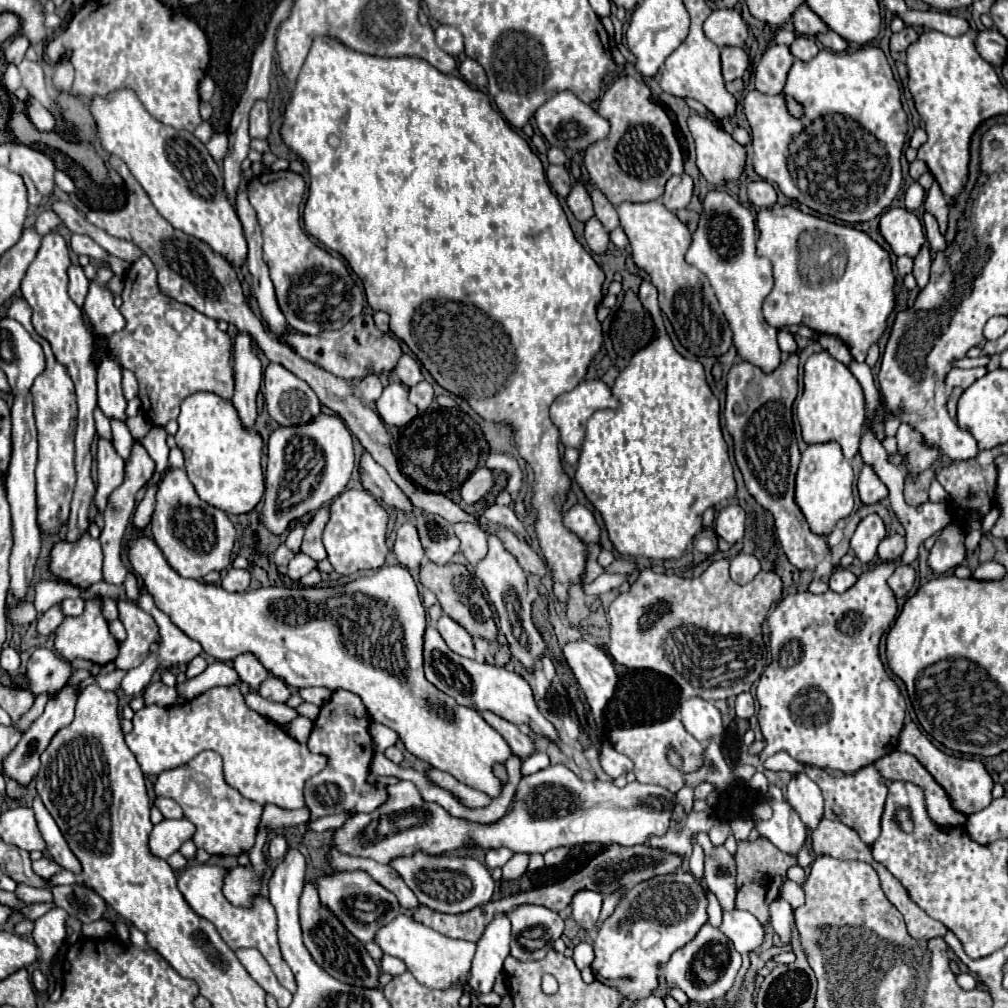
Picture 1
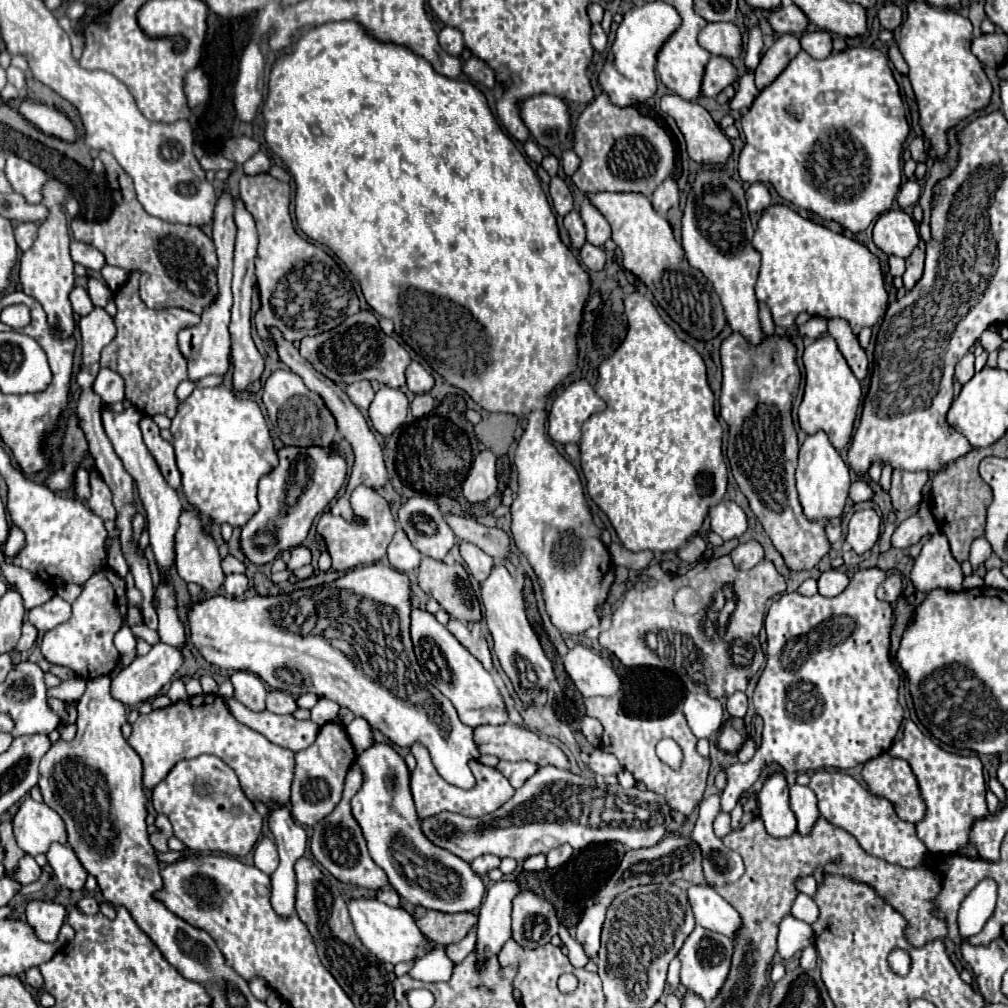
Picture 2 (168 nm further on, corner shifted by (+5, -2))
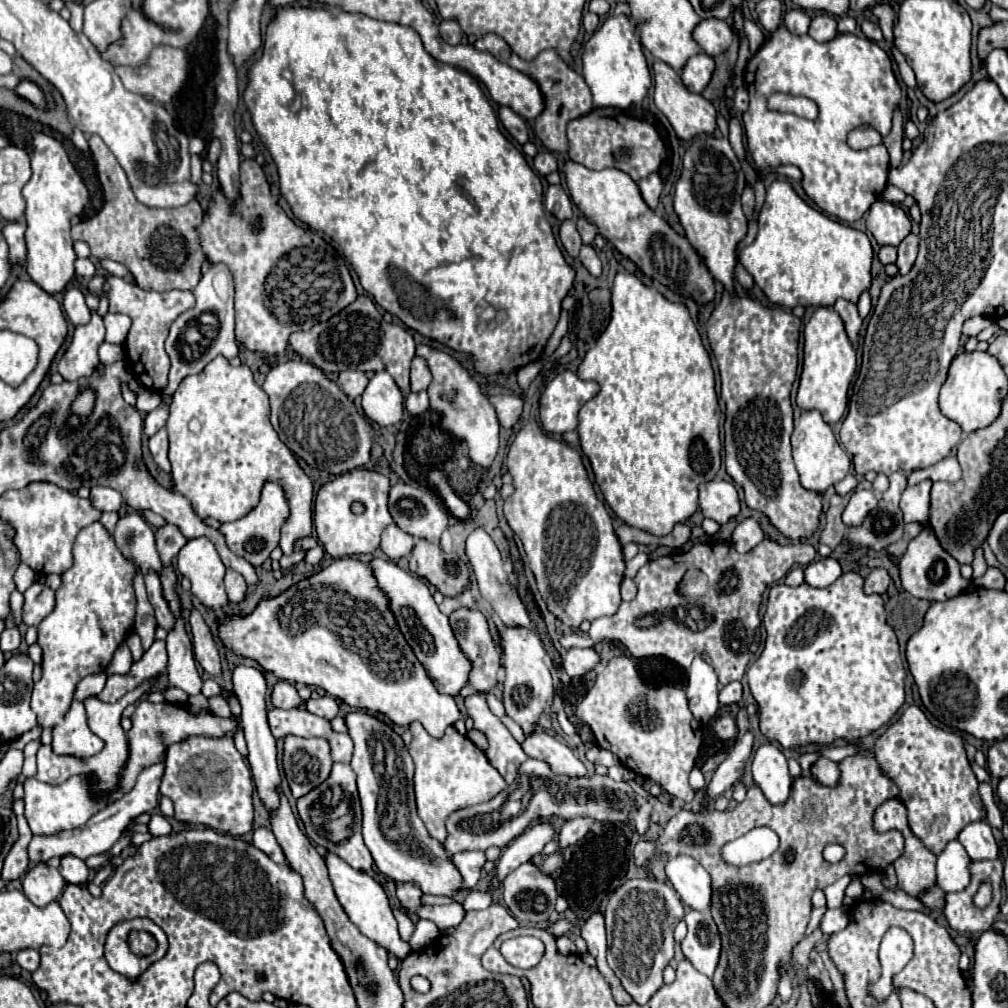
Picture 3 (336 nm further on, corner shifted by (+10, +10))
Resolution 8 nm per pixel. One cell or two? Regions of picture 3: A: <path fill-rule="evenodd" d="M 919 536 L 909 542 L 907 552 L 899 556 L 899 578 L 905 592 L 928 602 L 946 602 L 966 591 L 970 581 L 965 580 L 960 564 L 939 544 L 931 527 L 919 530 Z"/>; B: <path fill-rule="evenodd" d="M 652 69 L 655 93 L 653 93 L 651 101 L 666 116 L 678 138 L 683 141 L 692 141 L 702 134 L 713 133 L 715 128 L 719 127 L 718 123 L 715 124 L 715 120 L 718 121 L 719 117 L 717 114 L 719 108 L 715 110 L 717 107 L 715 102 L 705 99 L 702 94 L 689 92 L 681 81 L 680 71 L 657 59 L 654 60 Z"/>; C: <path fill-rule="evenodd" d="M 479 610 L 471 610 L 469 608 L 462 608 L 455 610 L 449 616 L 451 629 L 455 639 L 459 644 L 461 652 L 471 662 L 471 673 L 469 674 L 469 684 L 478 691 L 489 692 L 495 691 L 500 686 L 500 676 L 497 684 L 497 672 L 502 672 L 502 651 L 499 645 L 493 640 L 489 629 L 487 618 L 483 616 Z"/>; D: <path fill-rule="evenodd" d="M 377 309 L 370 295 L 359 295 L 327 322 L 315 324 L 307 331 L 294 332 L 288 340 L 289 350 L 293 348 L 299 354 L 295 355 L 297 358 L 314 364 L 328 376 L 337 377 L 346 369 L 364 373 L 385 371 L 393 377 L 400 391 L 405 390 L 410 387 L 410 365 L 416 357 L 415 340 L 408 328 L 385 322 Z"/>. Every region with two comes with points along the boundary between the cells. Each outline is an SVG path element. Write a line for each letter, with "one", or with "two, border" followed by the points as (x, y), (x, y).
A: one
B: one
C: one
D: one

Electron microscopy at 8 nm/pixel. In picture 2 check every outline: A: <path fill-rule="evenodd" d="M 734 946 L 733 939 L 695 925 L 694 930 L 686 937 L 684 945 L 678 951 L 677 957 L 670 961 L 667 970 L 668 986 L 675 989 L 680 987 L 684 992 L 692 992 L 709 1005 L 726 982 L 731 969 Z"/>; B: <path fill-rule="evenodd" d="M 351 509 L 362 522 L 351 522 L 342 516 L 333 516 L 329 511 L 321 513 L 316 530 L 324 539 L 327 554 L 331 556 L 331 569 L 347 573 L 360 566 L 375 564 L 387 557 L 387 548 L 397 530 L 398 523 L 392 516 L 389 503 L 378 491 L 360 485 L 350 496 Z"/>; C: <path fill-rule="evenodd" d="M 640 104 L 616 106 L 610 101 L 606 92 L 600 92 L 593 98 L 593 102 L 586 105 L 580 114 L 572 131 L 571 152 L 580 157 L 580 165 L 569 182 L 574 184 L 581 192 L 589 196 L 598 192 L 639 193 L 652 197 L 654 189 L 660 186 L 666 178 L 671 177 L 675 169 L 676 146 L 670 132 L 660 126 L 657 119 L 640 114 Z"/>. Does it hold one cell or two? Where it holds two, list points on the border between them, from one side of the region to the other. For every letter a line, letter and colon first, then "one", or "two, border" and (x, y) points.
A: two, border (677, 957), (676, 959), (680, 965), (678, 972), (680, 986)
B: one
C: one

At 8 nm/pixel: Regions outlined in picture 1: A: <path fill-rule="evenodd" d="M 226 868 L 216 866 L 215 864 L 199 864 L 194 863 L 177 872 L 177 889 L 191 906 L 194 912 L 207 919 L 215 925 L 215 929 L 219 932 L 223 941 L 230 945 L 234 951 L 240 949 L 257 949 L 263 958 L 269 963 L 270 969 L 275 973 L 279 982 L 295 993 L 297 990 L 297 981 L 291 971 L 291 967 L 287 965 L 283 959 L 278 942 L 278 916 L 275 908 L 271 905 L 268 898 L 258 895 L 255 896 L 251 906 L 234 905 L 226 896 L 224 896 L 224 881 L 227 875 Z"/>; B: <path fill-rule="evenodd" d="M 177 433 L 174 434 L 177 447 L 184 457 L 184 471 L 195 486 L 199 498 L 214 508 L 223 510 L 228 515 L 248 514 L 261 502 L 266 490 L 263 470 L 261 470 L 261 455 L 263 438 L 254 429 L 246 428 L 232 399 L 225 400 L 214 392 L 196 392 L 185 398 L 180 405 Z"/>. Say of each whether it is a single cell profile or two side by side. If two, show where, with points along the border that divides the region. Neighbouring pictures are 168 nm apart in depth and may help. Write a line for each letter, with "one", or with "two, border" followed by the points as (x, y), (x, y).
A: one
B: one

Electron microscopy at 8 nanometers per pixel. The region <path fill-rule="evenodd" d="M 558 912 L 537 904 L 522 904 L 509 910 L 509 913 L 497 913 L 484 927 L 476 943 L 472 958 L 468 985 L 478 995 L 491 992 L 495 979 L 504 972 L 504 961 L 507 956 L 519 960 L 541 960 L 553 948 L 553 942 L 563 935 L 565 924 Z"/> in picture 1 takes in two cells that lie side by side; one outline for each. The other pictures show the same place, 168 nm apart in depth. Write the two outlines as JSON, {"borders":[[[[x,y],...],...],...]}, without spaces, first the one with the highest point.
{"borders":[[[[522,904],[509,910],[512,925],[510,956],[519,960],[541,960],[553,948],[553,942],[563,935],[565,924],[558,912],[537,904]]],[[[497,913],[484,927],[476,943],[468,985],[478,995],[491,992],[495,979],[504,972],[504,961],[510,956],[512,925],[508,913]]]]}

